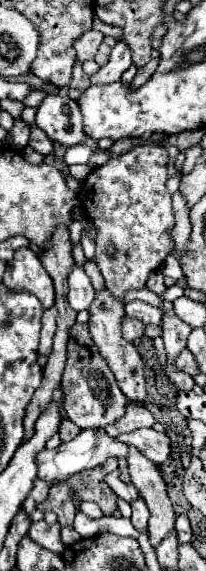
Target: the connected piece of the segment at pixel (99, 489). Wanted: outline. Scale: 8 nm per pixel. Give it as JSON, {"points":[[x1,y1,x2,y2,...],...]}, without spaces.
{"points":[[108,459,108,461,104,461,102,465,98,465,98,467,94,467,94,469,80,471,80,473,72,475,72,479,68,479,66,483,56,483,56,487,50,489,46,501,44,501,38,509,40,509,42,513,44,513,44,511,54,511,54,513,58,515,58,523,60,523,62,527,74,527,76,505,82,503,82,501,92,501,92,503,100,505,102,515,110,517,110,515,118,509,118,501,120,501,120,497,118,497,118,495,108,487,108,483,102,481,102,479,104,479,104,475,108,475,108,473,114,471,114,469,118,469,118,461,116,461,116,459]]}

